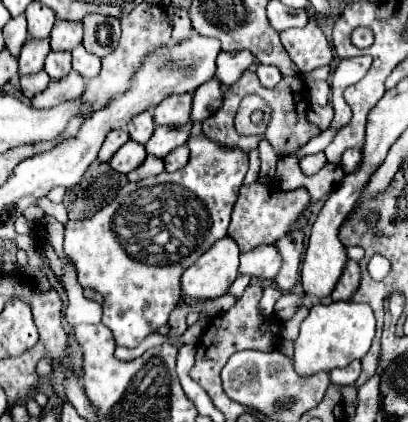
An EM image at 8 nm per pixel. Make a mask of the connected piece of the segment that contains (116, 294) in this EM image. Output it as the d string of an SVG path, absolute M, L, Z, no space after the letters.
M198 134L188 140L190 162L176 172L162 172L152 178L130 182L116 194L116 200L100 212L84 220L68 220L64 224L64 252L78 268L78 282L94 288L104 296L102 324L114 332L118 346L138 346L146 336L154 334L168 322L170 312L182 298L180 276L192 266L216 240L226 236L230 212L238 198L238 190L248 172L248 154L238 148L222 148Z

